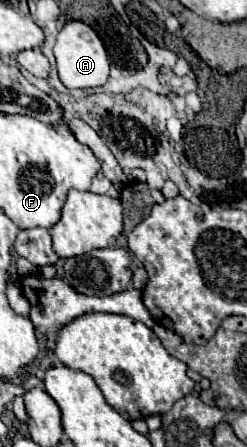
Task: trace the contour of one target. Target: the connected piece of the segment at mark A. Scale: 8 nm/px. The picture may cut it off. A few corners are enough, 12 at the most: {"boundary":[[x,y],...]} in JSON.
{"boundary":[[67,21],[53,53],[67,89],[105,85],[109,57],[83,21]]}

